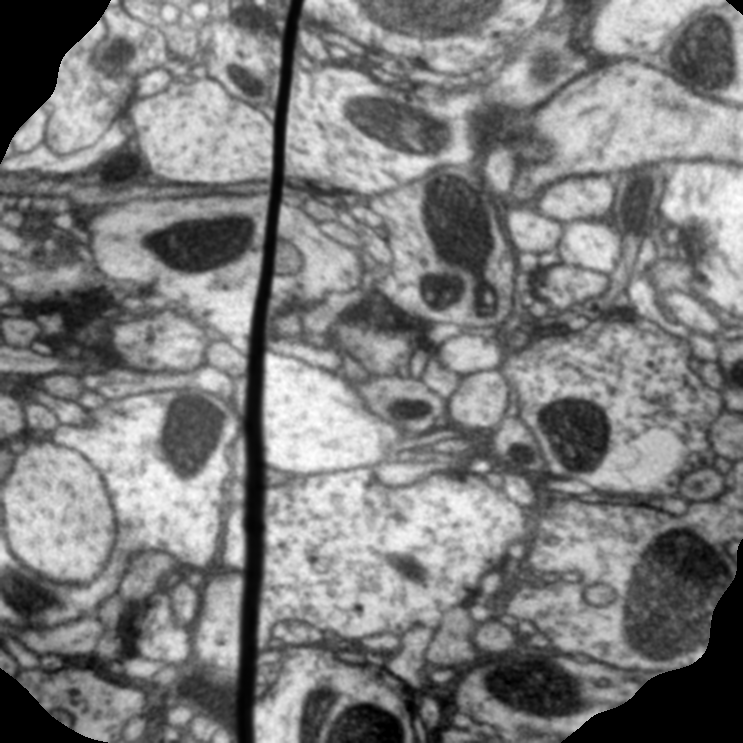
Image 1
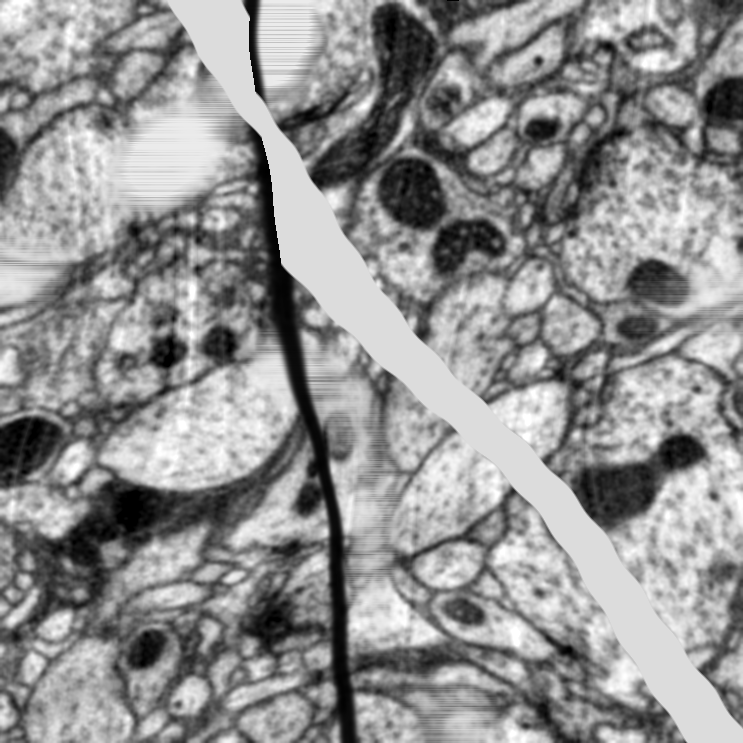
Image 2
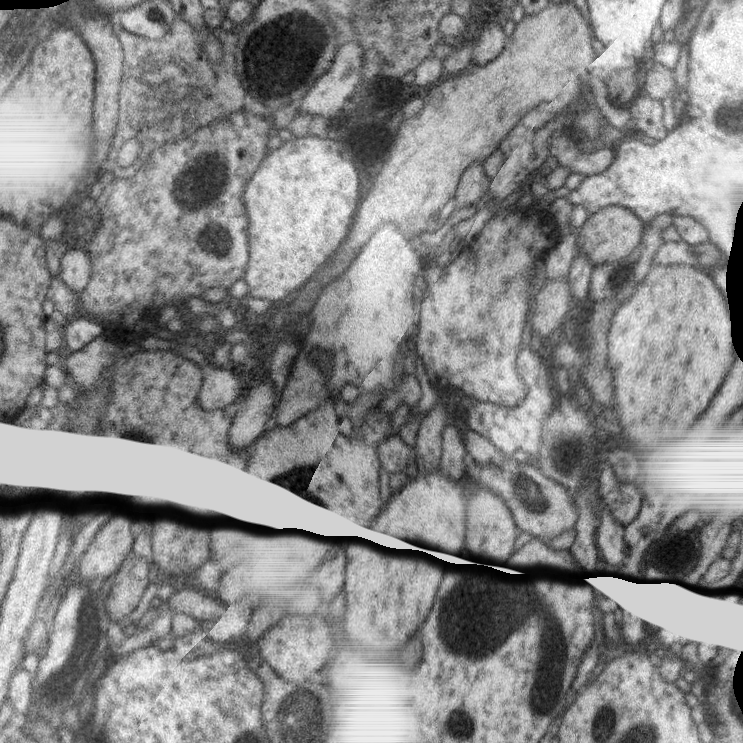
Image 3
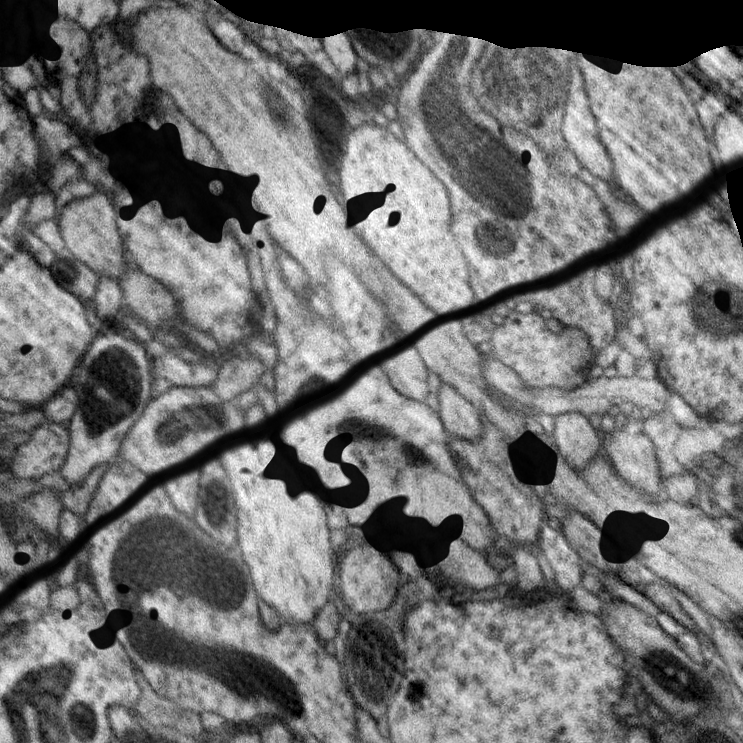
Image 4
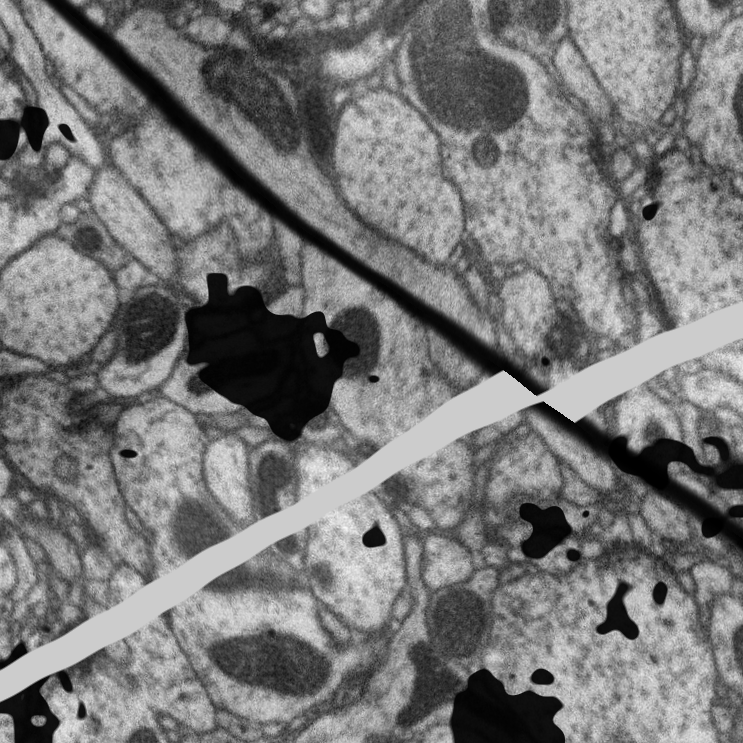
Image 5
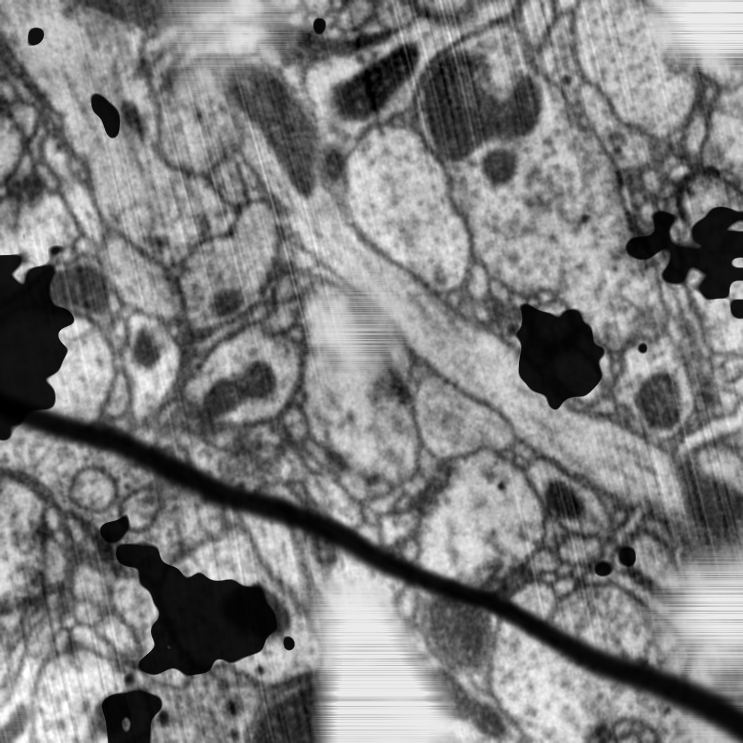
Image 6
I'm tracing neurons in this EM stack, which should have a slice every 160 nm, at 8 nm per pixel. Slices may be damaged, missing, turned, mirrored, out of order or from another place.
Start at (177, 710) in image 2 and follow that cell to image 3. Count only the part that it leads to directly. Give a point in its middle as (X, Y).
(568, 155)

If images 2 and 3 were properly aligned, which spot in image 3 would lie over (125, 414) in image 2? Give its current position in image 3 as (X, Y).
(259, 149)

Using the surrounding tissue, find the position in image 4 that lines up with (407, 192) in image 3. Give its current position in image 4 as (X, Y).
(295, 182)

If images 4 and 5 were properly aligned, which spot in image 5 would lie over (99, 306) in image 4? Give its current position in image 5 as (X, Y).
(122, 263)

